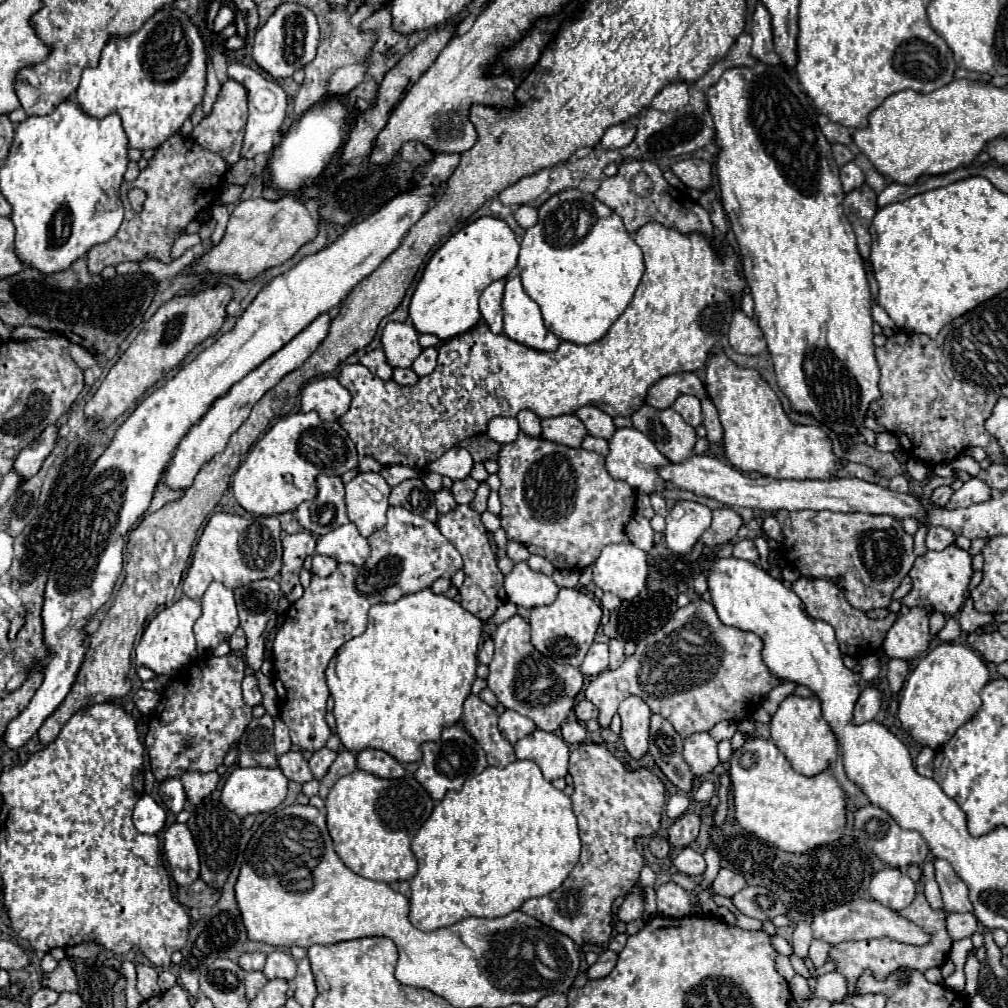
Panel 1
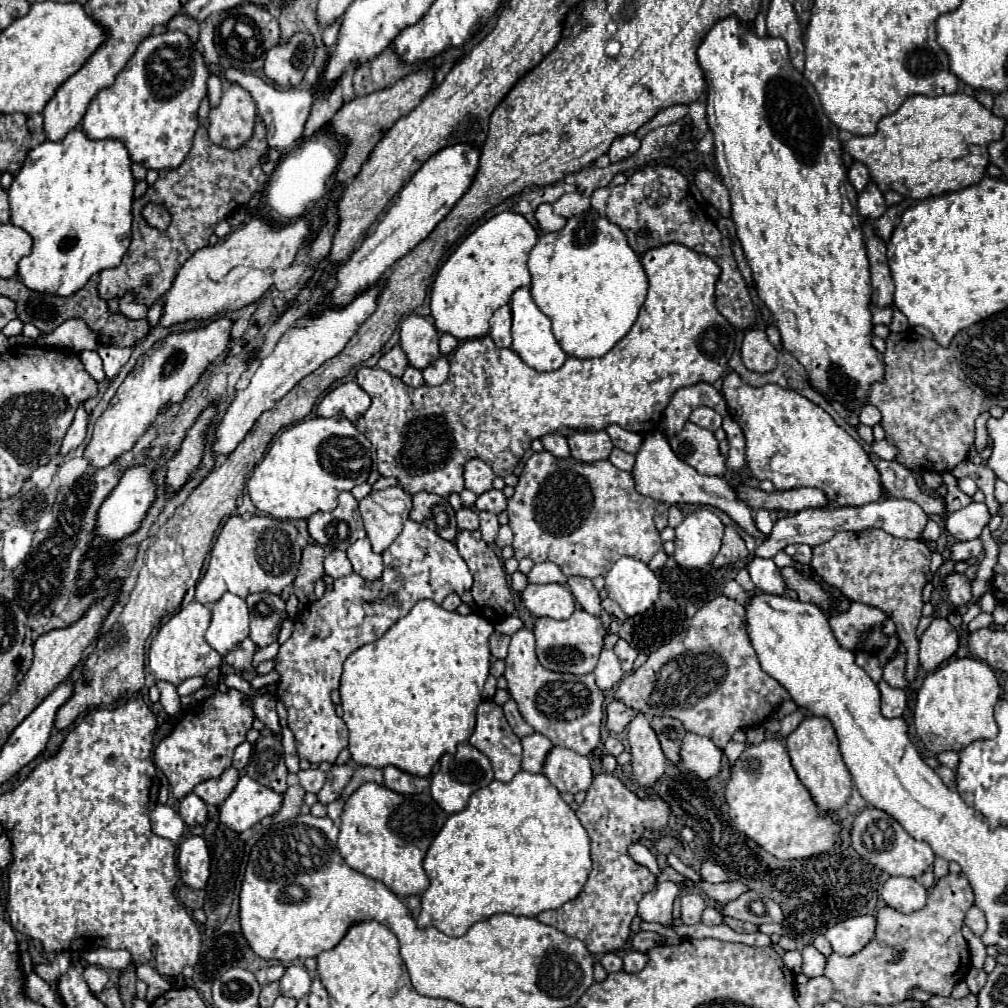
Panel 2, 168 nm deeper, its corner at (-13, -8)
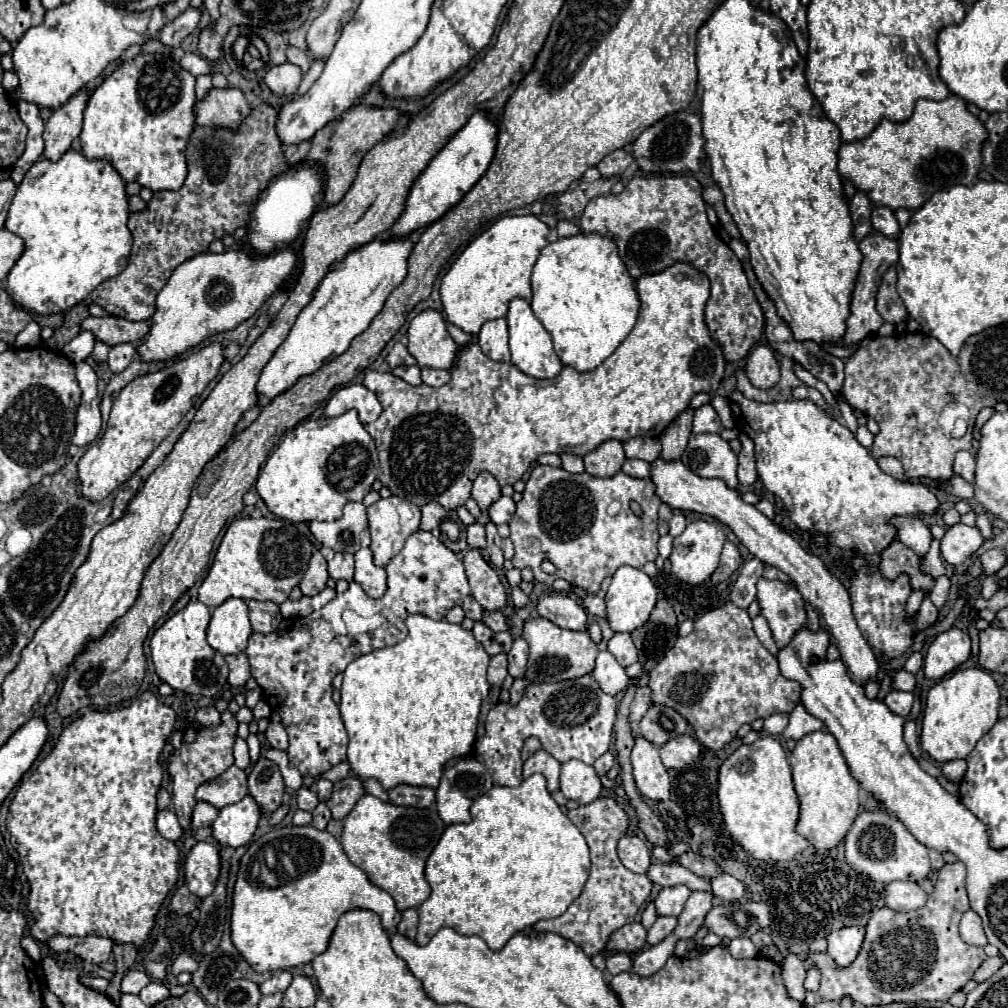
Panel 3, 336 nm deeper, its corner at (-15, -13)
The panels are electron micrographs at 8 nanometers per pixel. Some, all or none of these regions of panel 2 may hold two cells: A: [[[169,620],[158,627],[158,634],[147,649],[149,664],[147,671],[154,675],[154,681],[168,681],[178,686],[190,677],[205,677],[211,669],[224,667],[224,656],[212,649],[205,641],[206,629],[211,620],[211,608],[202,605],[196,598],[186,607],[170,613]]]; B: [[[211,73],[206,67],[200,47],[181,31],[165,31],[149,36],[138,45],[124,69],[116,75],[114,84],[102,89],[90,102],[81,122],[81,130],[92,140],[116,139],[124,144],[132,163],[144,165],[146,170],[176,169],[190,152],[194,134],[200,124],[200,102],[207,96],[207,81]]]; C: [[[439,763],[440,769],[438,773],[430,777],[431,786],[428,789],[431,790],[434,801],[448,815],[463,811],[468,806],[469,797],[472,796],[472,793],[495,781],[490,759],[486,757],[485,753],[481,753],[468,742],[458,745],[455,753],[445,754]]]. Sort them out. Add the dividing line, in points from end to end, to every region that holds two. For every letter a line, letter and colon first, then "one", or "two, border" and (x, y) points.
A: one
B: one
C: one

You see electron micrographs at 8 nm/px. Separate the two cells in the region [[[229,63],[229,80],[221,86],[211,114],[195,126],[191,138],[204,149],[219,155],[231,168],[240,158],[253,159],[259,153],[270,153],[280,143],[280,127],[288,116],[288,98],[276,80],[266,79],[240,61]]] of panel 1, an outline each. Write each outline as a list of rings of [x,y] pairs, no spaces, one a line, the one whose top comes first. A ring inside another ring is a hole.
[[[231,60],[227,68],[229,78],[241,83],[247,92],[248,120],[244,131],[244,139],[240,150],[241,159],[253,159],[256,155],[270,153],[282,139],[281,124],[288,116],[288,98],[285,90],[276,80],[266,79],[261,73],[254,71],[240,61]]]
[[[229,78],[221,86],[217,101],[213,105],[211,114],[201,119],[192,131],[196,143],[219,155],[228,168],[233,167],[240,159],[240,150],[244,139],[244,131],[248,120],[248,98],[245,87],[241,83]]]

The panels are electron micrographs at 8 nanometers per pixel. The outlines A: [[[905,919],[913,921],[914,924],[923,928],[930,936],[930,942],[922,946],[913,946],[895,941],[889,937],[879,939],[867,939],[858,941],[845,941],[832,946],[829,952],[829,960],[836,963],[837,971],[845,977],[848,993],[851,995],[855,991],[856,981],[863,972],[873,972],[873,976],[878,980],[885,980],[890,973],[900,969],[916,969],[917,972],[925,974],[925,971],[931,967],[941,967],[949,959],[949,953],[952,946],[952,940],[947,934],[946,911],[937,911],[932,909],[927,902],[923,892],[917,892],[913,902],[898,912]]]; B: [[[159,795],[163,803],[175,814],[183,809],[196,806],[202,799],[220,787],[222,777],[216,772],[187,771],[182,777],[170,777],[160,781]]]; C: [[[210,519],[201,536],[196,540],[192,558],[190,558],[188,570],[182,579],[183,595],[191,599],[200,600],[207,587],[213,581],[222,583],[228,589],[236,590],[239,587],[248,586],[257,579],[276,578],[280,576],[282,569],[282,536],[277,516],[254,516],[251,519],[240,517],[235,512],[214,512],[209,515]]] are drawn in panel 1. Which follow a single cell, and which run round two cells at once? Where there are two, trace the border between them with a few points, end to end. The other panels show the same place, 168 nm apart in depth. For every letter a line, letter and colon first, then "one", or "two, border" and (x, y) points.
A: one
B: two, border (180, 778), (184, 792), (187, 805)
C: one

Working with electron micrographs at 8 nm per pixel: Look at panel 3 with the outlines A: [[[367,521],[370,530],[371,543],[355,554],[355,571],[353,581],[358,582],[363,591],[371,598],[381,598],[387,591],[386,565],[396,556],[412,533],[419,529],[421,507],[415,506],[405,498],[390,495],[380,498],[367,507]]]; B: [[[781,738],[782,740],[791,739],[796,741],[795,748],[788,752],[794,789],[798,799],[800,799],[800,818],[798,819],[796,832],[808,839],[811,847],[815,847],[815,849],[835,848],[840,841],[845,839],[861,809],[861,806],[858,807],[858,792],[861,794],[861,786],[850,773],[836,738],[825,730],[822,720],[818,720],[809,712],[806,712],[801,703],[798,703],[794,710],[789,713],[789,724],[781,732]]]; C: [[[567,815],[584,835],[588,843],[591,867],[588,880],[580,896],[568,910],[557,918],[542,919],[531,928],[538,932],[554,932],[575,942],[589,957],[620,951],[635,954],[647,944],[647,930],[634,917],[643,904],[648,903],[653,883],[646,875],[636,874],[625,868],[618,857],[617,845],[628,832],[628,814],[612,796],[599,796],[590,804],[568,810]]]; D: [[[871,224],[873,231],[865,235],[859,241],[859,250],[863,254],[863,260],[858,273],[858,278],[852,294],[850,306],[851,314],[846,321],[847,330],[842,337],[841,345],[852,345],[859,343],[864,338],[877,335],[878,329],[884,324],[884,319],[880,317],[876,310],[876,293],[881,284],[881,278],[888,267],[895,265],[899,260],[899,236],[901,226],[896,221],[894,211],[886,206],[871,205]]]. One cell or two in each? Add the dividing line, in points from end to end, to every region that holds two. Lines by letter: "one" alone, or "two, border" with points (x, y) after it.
A: two, border (369, 546), (372, 552), (372, 560), (377, 565), (384, 567)
B: two, border (824, 729), (810, 731), (796, 741)
C: two, border (633, 921), (622, 925), (609, 938), (605, 946), (607, 953)
D: two, border (873, 231), (879, 231), (898, 239)

